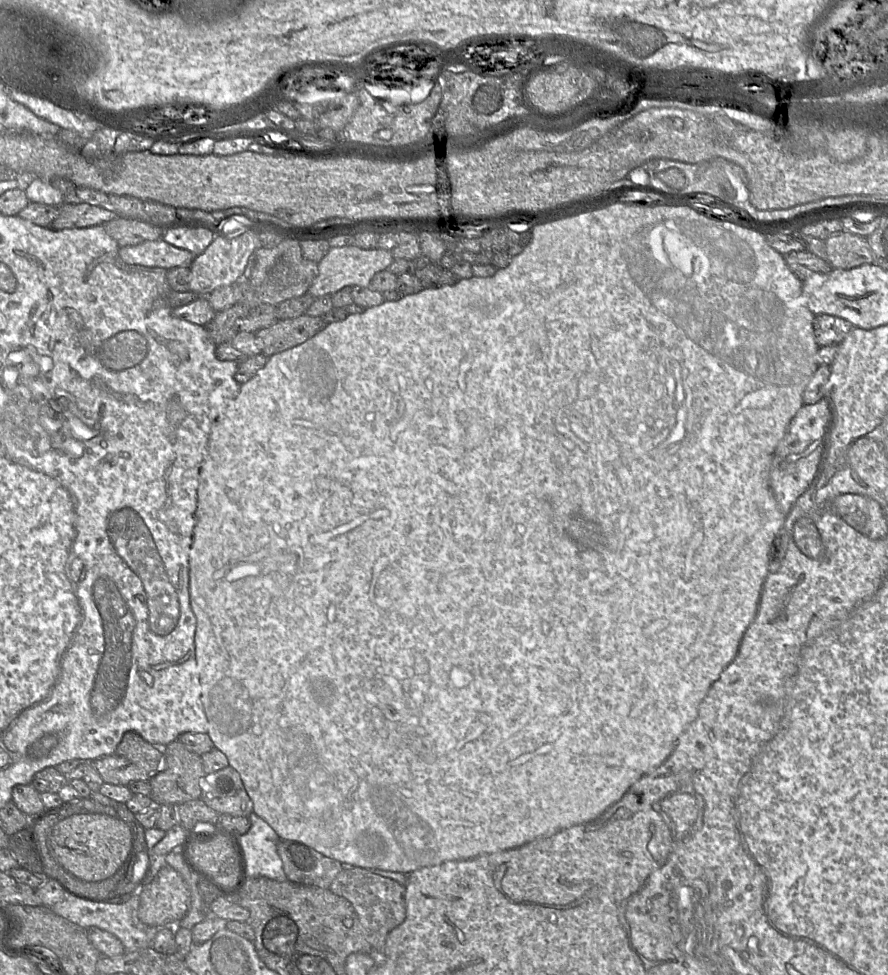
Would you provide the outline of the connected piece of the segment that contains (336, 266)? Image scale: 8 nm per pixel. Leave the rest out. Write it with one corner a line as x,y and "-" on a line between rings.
355,245
332,247
318,263
318,275
307,293
314,298
319,298
332,295
346,286
368,287
373,276
386,270
393,261
391,251
385,249
363,249

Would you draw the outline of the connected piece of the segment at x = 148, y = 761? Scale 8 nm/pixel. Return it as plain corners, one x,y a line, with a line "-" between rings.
127,731
111,755
100,757
93,764
104,782
128,786
133,781
149,781
156,775
164,765
164,750
146,741
138,732

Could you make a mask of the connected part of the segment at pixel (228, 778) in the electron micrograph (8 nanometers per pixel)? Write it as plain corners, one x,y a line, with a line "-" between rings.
231,765
206,774
201,799
219,814
248,817
254,809
240,774

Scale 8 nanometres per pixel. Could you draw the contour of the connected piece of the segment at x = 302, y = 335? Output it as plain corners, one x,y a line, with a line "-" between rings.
303,314
296,318
278,320
256,332
262,341
262,352
268,358
305,343
326,326
321,316

